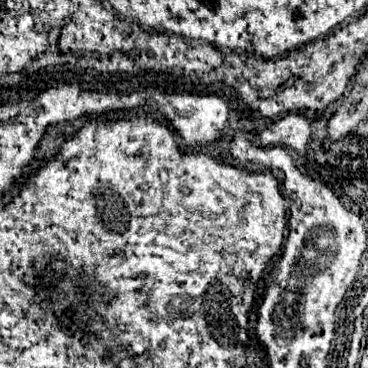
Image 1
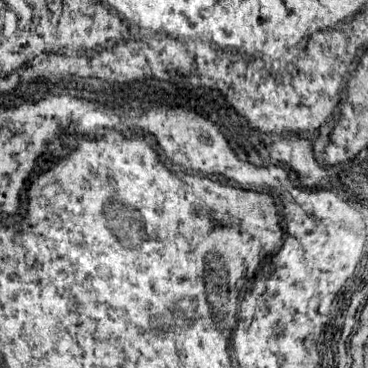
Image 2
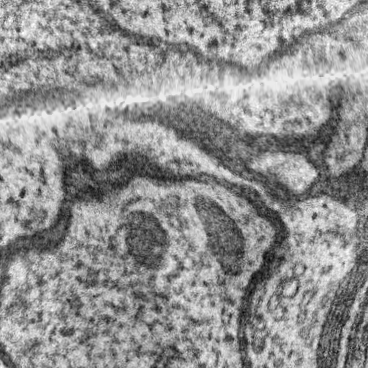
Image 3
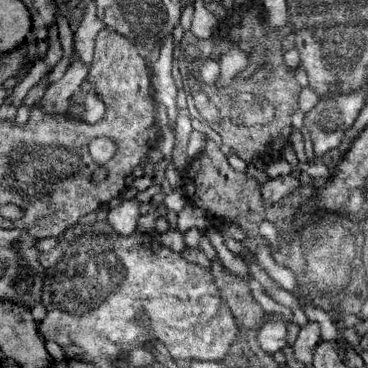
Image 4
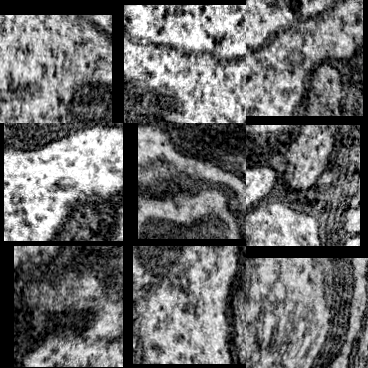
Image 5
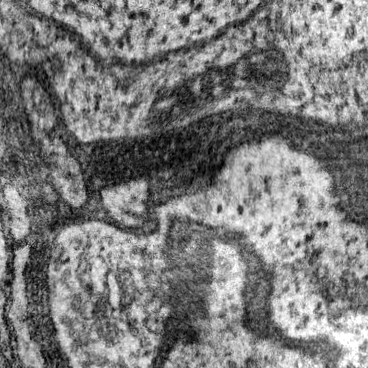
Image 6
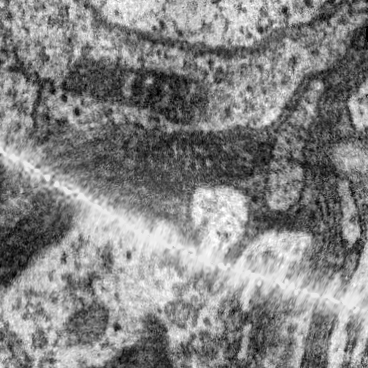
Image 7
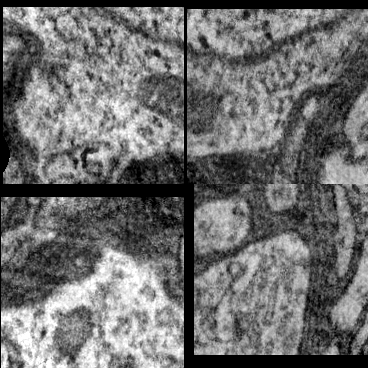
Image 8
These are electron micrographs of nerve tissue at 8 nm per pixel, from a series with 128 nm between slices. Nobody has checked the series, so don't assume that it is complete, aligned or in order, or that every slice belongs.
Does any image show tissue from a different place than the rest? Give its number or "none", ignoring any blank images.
4

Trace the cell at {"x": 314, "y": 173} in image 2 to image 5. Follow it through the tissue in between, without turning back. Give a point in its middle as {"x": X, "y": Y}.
{"x": 251, "y": 183}

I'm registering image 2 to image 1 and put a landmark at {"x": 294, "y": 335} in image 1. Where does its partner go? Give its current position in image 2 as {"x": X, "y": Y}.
{"x": 287, "y": 337}

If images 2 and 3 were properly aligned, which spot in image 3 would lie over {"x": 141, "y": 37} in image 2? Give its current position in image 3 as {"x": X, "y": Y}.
{"x": 135, "y": 38}

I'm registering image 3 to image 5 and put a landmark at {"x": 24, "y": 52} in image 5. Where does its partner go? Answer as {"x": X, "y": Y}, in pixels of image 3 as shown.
{"x": 19, "y": 41}

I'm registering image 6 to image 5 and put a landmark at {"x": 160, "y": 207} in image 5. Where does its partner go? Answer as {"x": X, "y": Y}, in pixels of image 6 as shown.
{"x": 228, "y": 222}

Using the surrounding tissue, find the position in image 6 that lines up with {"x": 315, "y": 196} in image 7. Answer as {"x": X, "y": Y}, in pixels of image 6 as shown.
{"x": 61, "y": 208}

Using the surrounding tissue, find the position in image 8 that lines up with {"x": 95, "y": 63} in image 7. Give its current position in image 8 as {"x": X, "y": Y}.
{"x": 103, "y": 67}

